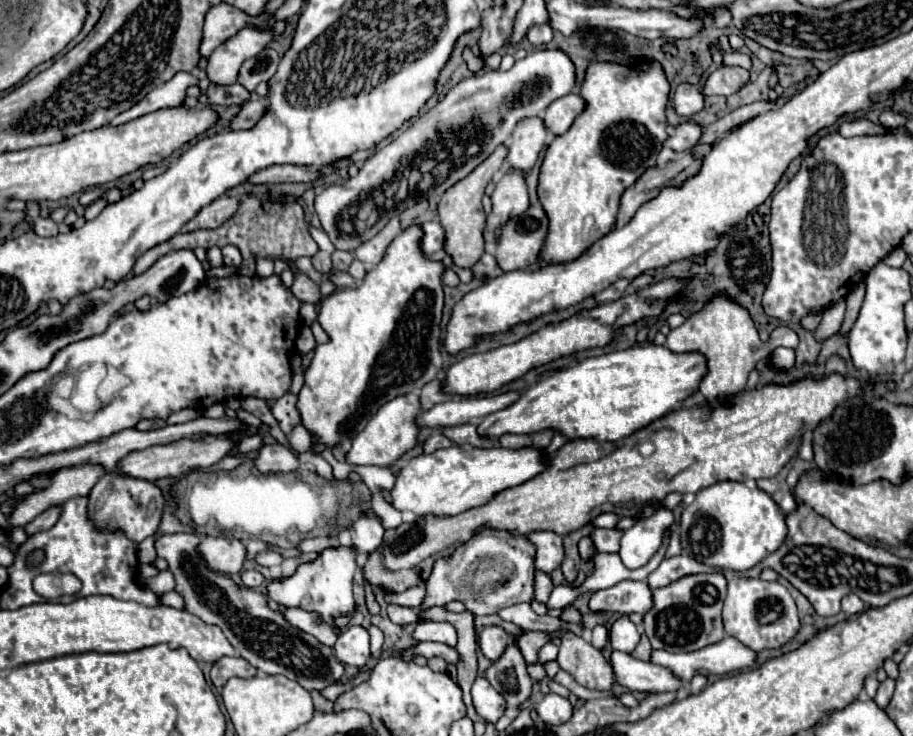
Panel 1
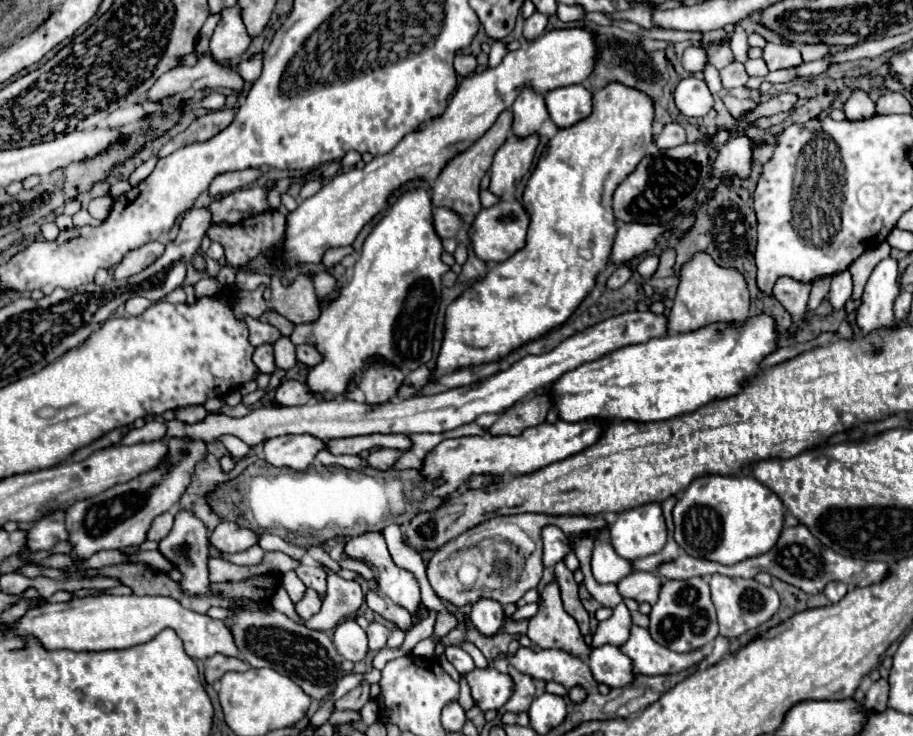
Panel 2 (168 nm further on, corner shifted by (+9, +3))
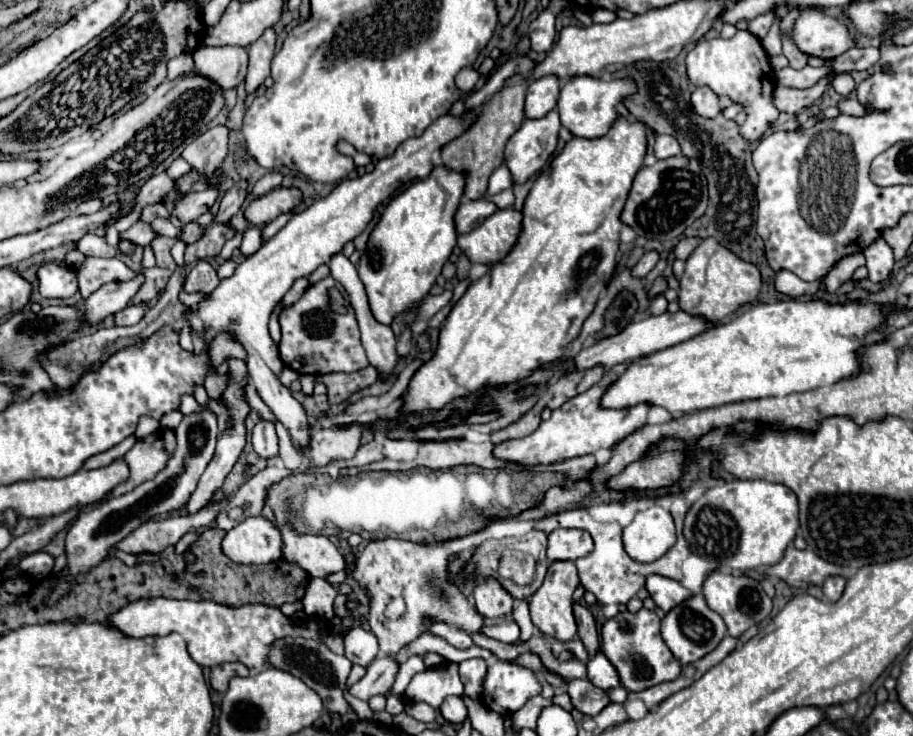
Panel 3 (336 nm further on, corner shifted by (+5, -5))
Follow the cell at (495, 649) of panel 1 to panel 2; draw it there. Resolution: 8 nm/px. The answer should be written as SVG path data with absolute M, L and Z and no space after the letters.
M478 601L472 605L470 619L480 635L492 637L504 625L504 611L502 605L496 605L496 601Z

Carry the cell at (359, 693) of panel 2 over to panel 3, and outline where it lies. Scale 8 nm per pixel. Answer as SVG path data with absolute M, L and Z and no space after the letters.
M380 655L368 665L364 679L349 688L349 693L362 701L368 701L372 695L388 693L394 685L398 669L400 665L394 655Z

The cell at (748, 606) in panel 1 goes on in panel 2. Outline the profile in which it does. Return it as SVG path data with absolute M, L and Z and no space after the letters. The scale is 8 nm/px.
M712 575L710 591L712 591L712 603L718 613L720 635L728 637L728 641L736 641L748 629L760 627L772 615L776 615L780 607L780 597L774 591L774 587L764 587L756 579L730 579L724 575Z

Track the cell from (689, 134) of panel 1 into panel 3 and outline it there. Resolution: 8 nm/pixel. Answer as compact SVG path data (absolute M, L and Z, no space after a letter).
M656 135L654 155L656 159L668 159L668 157L680 155L680 145L672 135Z

